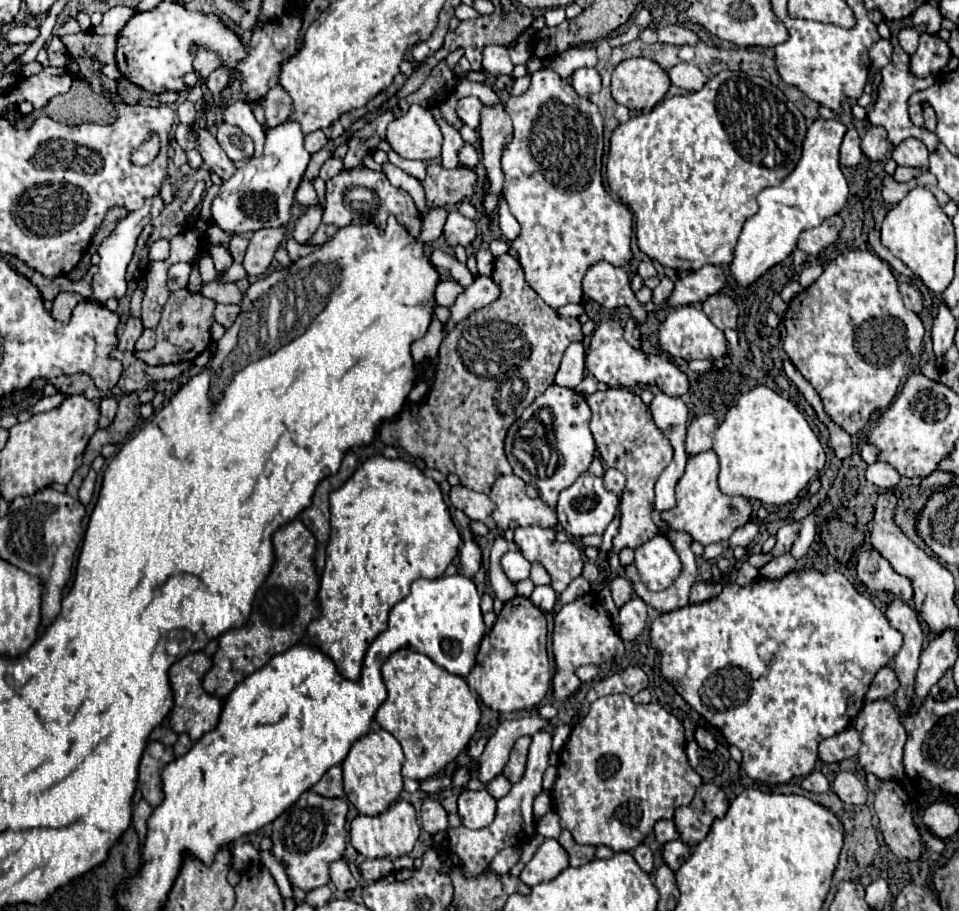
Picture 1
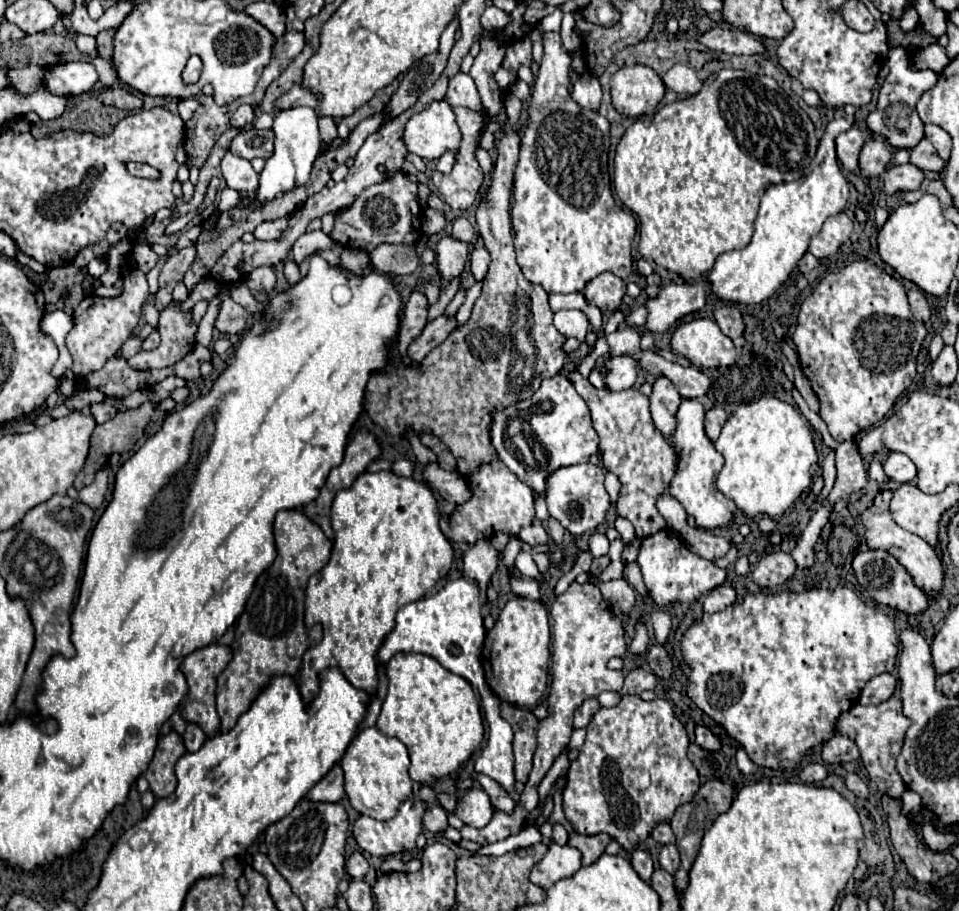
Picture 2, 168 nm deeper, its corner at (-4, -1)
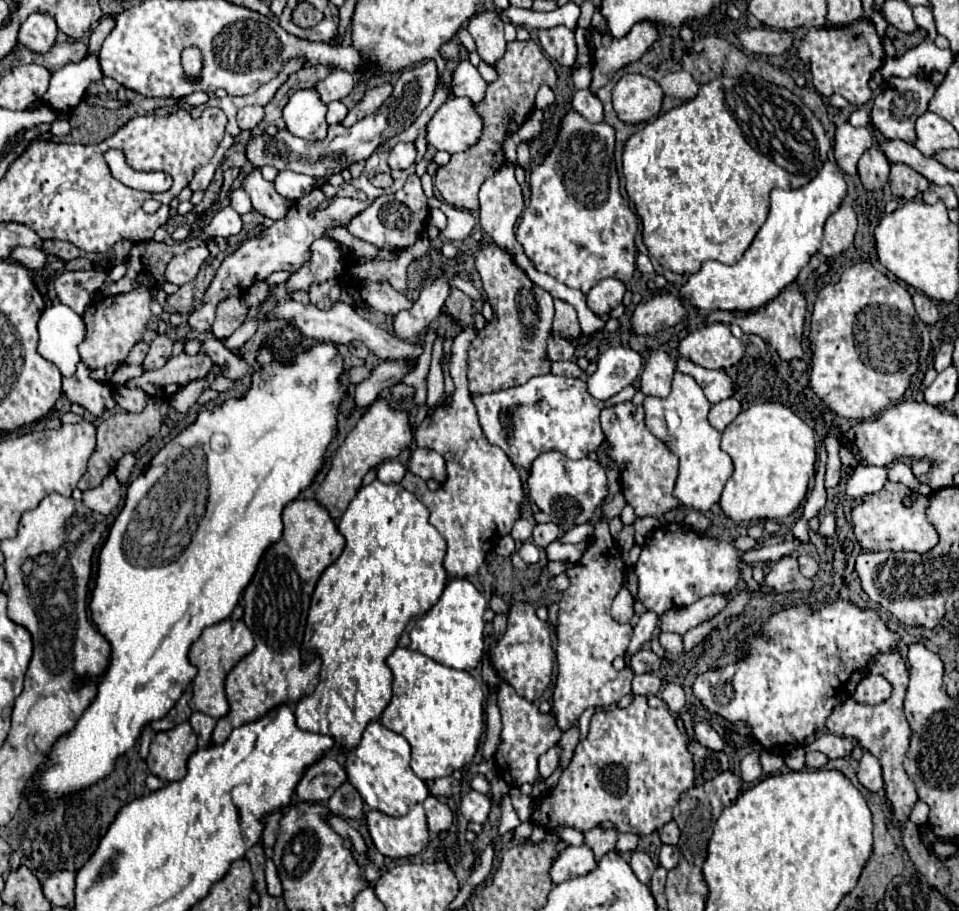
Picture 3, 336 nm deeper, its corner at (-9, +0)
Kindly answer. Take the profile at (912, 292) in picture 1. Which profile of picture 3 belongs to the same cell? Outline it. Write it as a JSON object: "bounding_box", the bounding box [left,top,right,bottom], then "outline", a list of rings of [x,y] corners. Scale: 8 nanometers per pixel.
{"bounding_box":[914,293,938,325],"outline":[[[916,293],[914,295],[914,309],[916,309],[918,317],[926,325],[934,325],[938,321],[938,307],[936,307],[936,303],[930,297],[926,297],[924,293]]]}

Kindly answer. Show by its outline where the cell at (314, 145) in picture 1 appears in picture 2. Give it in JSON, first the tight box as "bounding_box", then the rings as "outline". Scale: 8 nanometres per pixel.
{"bounding_box":[319,116,337,144],"outline":[[[331,116],[319,118],[319,130],[321,130],[321,138],[323,138],[325,144],[331,142],[337,136],[337,126],[335,126],[335,120]]]}

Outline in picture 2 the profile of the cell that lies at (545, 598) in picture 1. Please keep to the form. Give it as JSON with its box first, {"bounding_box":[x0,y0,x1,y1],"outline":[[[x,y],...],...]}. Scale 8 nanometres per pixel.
{"bounding_box":[515,552,539,578],"outline":[[[519,552],[519,556],[515,558],[515,566],[517,566],[517,570],[523,574],[523,576],[529,576],[529,578],[539,578],[539,570],[537,570],[537,566],[535,566],[535,562],[533,562],[533,558],[531,558],[531,554],[527,554],[527,552]]]}

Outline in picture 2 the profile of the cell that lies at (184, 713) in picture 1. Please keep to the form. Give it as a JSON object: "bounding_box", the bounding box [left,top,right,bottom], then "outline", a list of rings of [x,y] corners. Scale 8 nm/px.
{"bounding_box":[181,642,233,736],"outline":[[[217,642],[205,646],[205,648],[199,648],[191,654],[187,654],[181,662],[181,672],[185,674],[187,678],[187,684],[189,684],[189,692],[187,692],[187,698],[185,698],[185,706],[183,706],[183,718],[187,722],[197,722],[207,736],[213,736],[219,732],[219,716],[217,716],[217,708],[215,708],[215,680],[217,676],[225,670],[225,666],[231,662],[233,658],[233,652],[229,646],[221,646]]]}

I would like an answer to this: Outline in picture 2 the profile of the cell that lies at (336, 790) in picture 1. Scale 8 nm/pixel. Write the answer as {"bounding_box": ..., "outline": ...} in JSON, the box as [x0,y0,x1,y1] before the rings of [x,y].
{"bounding_box":[307,764,345,802],"outline":[[[335,764],[307,794],[307,800],[313,802],[341,802],[341,798],[345,796],[343,790],[343,770],[339,764]]]}

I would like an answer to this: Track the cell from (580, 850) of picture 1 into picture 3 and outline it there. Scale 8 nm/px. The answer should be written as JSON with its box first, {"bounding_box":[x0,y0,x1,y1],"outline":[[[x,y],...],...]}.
{"bounding_box":[584,827,618,861],"outline":[[[594,827],[588,833],[584,833],[584,843],[594,851],[596,861],[600,861],[608,851],[614,851],[616,839],[618,839],[618,831],[616,829]]]}

